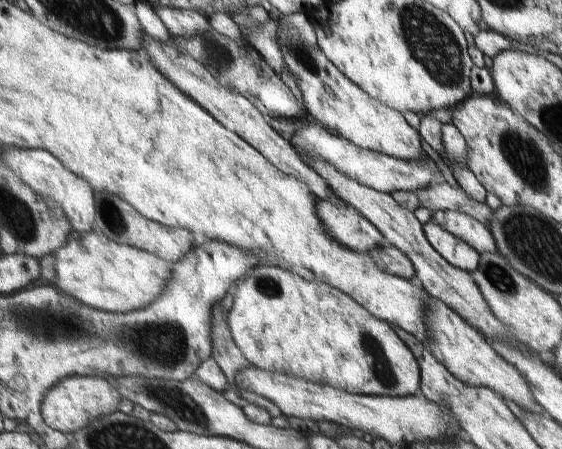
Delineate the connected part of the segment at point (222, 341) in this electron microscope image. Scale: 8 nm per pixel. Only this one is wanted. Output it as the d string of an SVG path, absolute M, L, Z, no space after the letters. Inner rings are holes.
M217 305L213 309L213 325L211 327L213 327L211 329L211 339L213 339L211 357L215 359L219 369L227 375L227 379L233 377L239 369L249 367L251 363L245 359L241 349L233 343L233 337L229 335L229 327L227 327L227 317L223 313L219 313Z

